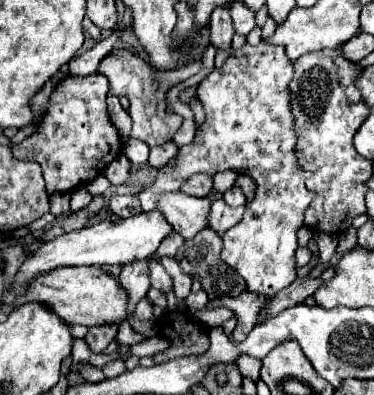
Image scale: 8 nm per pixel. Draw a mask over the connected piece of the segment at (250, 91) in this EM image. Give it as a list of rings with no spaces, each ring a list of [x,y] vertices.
[[[261,42],[233,50],[225,64],[215,68],[197,86],[197,96],[205,108],[201,132],[195,134],[191,144],[179,150],[175,170],[159,170],[153,186],[139,194],[141,208],[151,212],[157,208],[159,194],[177,192],[193,174],[207,172],[213,176],[231,168],[251,176],[257,184],[255,200],[247,204],[243,220],[225,232],[221,258],[245,278],[249,292],[265,296],[267,302],[297,278],[297,230],[303,226],[303,212],[315,196],[305,186],[307,174],[297,168],[297,136],[289,108],[291,76],[293,62],[287,58],[283,46]]]

